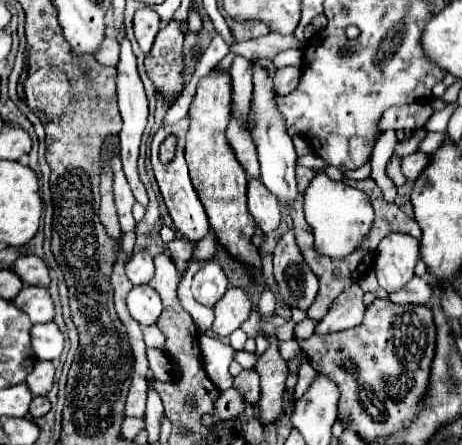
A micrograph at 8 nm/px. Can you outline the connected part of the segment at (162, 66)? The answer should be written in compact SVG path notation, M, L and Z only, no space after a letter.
M168 22L156 36L152 50L148 52L144 66L156 92L164 98L164 104L172 104L174 96L182 90L182 42L184 24Z

